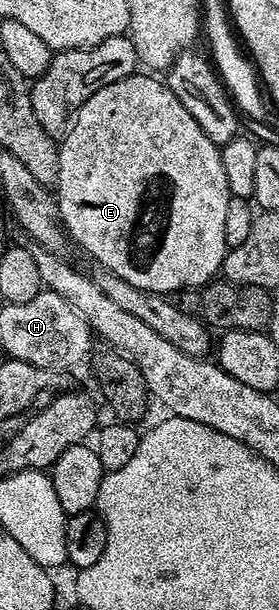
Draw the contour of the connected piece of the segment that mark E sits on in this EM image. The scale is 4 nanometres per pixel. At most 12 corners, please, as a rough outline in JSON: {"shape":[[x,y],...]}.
{"shape":[[160,77],[77,109],[68,237],[140,290],[218,277],[221,151]]}

